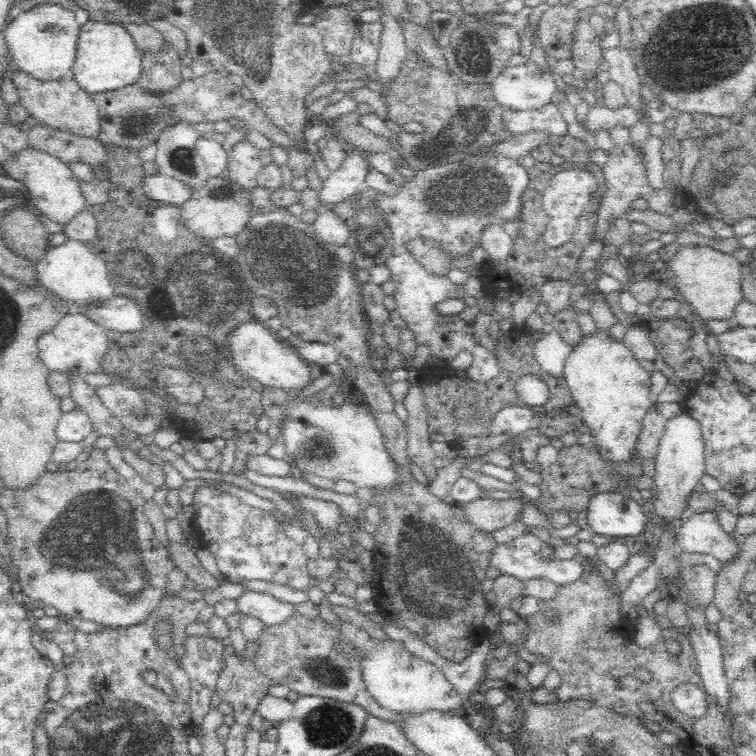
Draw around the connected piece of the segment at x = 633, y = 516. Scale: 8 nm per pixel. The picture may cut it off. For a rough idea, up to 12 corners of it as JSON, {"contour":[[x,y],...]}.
{"contour":[[623,492],[596,494],[586,509],[594,534],[645,532],[648,515]]}

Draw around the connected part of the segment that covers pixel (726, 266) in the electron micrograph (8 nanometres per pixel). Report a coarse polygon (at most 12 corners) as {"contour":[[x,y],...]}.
{"contour":[[680,246],[665,264],[695,318],[727,320],[743,298],[742,263]]}

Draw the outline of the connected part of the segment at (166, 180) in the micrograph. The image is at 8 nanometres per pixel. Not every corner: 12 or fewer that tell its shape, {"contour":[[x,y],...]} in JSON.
{"contour":[[157,172],[144,179],[149,198],[180,207],[194,186]]}

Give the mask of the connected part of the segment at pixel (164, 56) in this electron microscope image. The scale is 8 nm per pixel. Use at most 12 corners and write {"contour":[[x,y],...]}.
{"contour":[[177,50],[141,52],[134,86],[162,98],[183,82]]}

